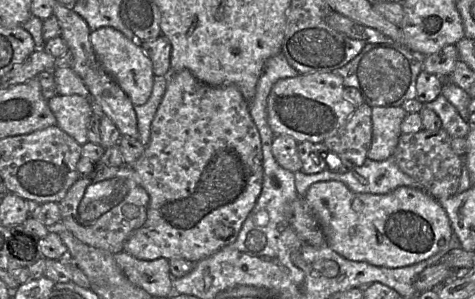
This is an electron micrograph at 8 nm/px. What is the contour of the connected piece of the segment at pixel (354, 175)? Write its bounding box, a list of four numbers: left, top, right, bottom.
[294,156,421,197]

